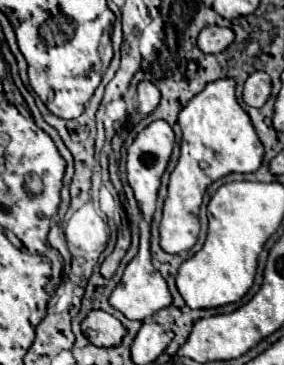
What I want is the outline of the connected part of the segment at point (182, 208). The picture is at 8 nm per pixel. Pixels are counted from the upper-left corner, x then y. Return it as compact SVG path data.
M232 78L210 82L180 112L178 124L182 128L182 152L176 168L170 174L168 196L164 200L164 216L160 222L160 246L168 254L190 250L196 244L200 232L198 212L208 184L232 172L256 172L262 162L264 146L254 132L250 116L236 102L234 86L236 84Z

